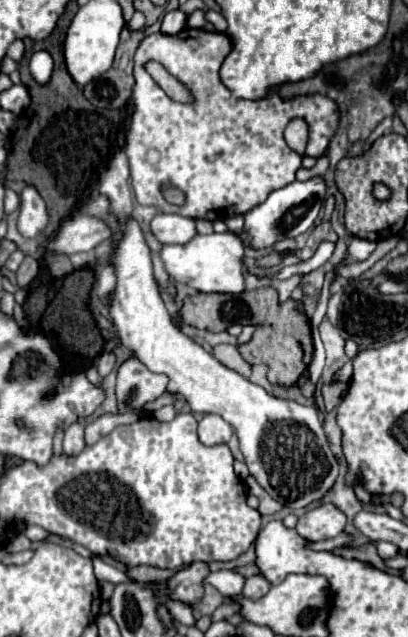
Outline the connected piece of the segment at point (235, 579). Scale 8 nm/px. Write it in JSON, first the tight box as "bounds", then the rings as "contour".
{"bounds":[206,571,244,603],"contour":[[[218,571],[218,573],[210,573],[206,583],[214,585],[226,599],[228,603],[228,595],[238,595],[242,593],[242,587],[244,587],[244,577],[238,573],[238,571]]]}

